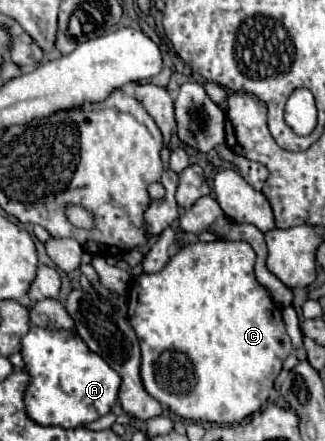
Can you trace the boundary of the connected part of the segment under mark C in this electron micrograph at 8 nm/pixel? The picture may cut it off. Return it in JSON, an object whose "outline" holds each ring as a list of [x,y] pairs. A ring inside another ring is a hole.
{"outline":[[[196,241],[184,245],[162,271],[134,279],[128,293],[128,321],[140,339],[140,379],[144,389],[174,415],[202,423],[238,423],[266,403],[292,343],[280,309],[254,277],[254,261],[256,253],[244,241]]]}

